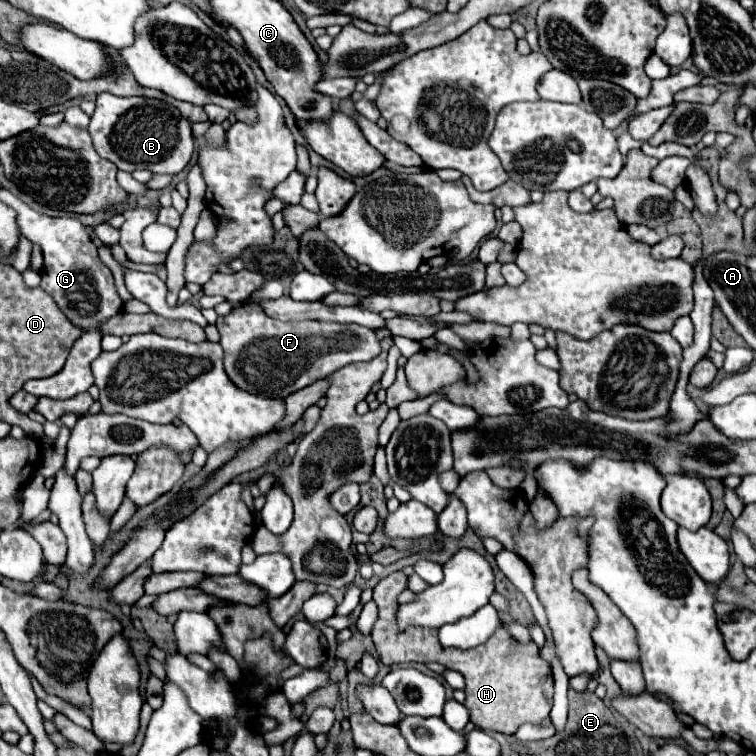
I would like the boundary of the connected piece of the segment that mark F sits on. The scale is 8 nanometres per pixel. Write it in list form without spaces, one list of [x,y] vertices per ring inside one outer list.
[[[242,304],[232,310],[228,316],[220,316],[216,322],[220,332],[220,344],[224,350],[224,370],[228,378],[240,388],[250,394],[262,398],[286,398],[292,392],[306,388],[308,384],[326,378],[328,374],[340,370],[350,362],[368,362],[376,358],[382,348],[376,332],[358,324],[328,324],[328,322],[282,322],[274,320],[264,314],[258,304]]]

